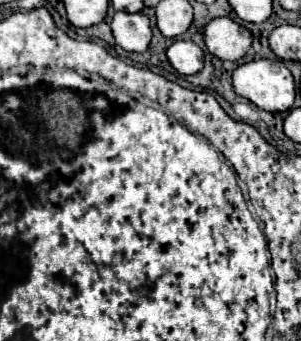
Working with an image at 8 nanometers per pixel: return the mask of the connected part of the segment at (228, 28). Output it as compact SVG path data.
M215 18L205 28L205 44L221 60L239 60L251 48L253 34L231 18Z

